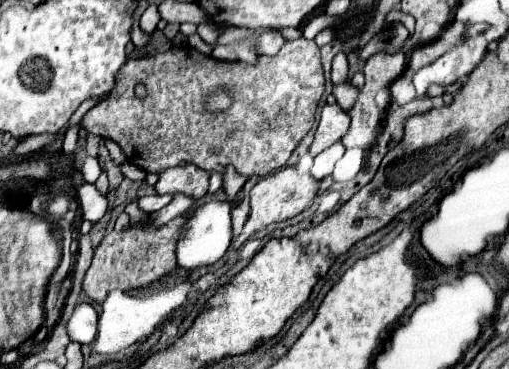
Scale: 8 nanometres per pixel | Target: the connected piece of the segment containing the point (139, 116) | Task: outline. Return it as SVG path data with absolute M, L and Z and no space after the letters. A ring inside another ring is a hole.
M299 37L295 41L287 41L283 49L273 57L261 57L257 65L247 63L229 63L217 61L209 55L203 55L191 47L171 47L165 53L157 53L151 57L129 59L115 79L115 87L109 99L99 101L81 121L81 125L99 137L107 137L115 141L129 163L151 171L163 173L169 167L177 167L181 161L195 163L207 173L221 171L225 173L227 165L233 165L235 171L243 177L265 177L277 169L281 169L291 157L297 143L307 135L313 127L315 111L325 90L325 77L321 67L319 45L315 41L307 41ZM143 83L147 89L145 99L137 99L135 87ZM219 85L229 85L233 91L233 103L227 111L219 115L211 115L205 109L205 97L209 91L215 91Z

